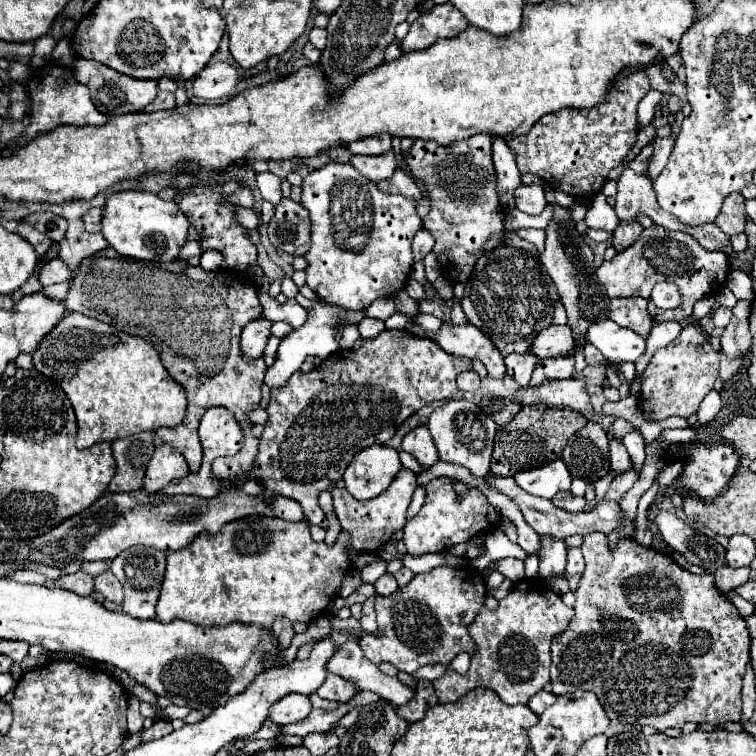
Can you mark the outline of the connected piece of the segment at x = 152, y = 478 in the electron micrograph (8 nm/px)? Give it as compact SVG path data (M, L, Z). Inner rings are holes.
M161 444L155 448L149 466L145 470L145 492L155 494L169 482L177 478L185 478L189 474L189 466L181 452L169 444Z

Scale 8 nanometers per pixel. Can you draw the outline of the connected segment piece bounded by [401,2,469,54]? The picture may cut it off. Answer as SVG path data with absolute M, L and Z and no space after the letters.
M451 2L435 6L431 12L421 14L401 40L401 52L415 52L429 48L439 38L455 38L469 26L467 18L455 10Z

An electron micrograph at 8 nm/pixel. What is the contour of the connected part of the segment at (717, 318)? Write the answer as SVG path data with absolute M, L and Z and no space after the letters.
M719 306L719 308L715 310L715 314L713 314L713 322L715 322L715 326L717 326L717 328L725 328L725 326L729 324L729 320L731 320L731 310Z

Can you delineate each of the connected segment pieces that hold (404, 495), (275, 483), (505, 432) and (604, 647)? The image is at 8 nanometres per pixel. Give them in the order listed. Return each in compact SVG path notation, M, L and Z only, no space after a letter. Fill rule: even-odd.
M403 468L395 476L391 486L383 494L379 494L377 498L367 500L367 502L355 500L345 488L331 488L335 514L337 514L339 522L341 522L341 528L351 536L353 548L357 548L359 552L375 552L383 544L387 544L393 538L395 532L403 530L405 514L407 514L407 508L409 508L409 502L411 502L411 496L413 496L415 488L417 488L415 474L411 470L407 470L407 468Z
M383 330L377 338L373 338L373 340L363 340L357 350L331 354L331 356L325 358L315 370L311 370L311 372L307 372L307 374L305 374L305 372L295 372L295 374L291 374L291 378L287 380L287 384L285 384L283 388L271 388L271 398L269 398L269 406L267 406L269 420L267 420L267 424L265 424L265 430L263 430L263 436L261 436L261 444L259 444L259 454L257 454L257 460L255 460L255 466L253 466L251 474L249 474L249 478L261 480L263 486L265 486L265 490L271 492L271 494L279 494L279 496L297 500L297 502L303 506L303 510L307 510L309 522L311 522L311 524L317 524L317 526L321 526L321 528L327 530L329 522L327 522L323 510L321 510L319 504L317 504L317 494L319 494L321 490L331 488L337 480L341 480L341 476L343 476L347 464L353 460L353 456L355 456L357 452L361 452L363 448L373 446L373 444L385 444L385 442L399 430L399 426L401 426L411 414L415 414L419 408L423 408L423 406L427 406L427 404L431 404L431 402L435 402L435 400L451 400L453 394L457 392L455 378L457 378L459 370L461 370L461 372L471 370L471 360L467 360L467 358L455 358L453 354L447 354L445 350L441 350L439 346L435 346L435 342L415 338L415 336L413 336L411 332L407 332L407 330Z
M523 406L507 426L497 428L497 436L493 444L493 458L491 458L491 472L495 476L513 476L519 470L537 468L551 460L557 460L569 436L581 430L585 424L587 424L587 418L569 408Z
M587 534L583 538L581 546L583 558L585 558L585 572L581 574L581 580L577 584L577 600L575 600L575 616L569 622L569 628L561 632L553 642L551 642L551 692L555 696L563 696L571 690L591 690L597 694L601 706L605 708L607 716L611 720L619 722L629 722L637 726L653 726L657 732L665 732L667 728L681 728L685 722L697 722L697 724L715 724L723 726L725 722L739 722L741 720L741 682L745 676L745 666L749 662L749 632L747 624L733 606L733 602L717 590L713 574L691 574L683 570L675 560L671 560L667 554L661 554L653 548L645 548L637 544L635 540L623 540L615 550L607 550L605 546L605 534ZM641 600L679 600L679 604L673 604L675 608L665 608L665 610L643 610L641 612Z

